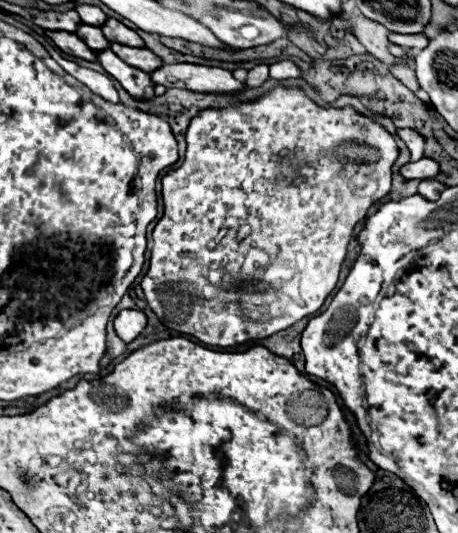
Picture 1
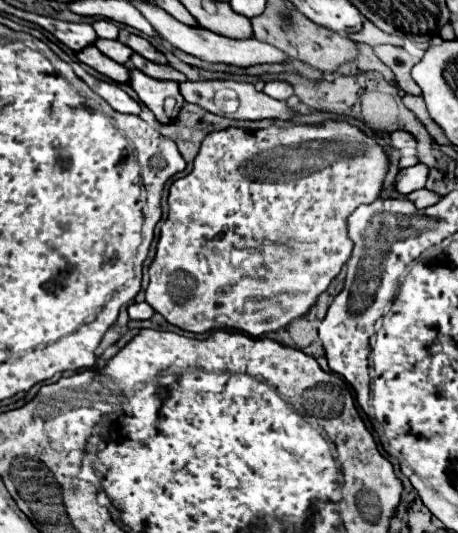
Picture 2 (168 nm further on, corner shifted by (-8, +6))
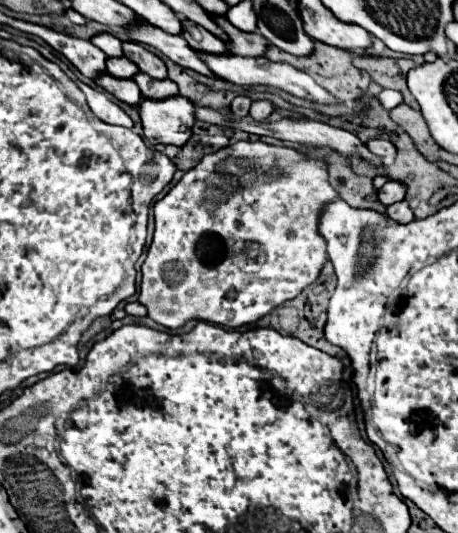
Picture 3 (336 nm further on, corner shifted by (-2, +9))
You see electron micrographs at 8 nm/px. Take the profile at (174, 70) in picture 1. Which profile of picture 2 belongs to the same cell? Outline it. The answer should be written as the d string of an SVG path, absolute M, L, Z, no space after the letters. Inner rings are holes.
M200 81L200 83L180 83L180 93L188 103L200 105L204 111L228 117L228 119L238 119L238 121L292 121L294 111L284 103L276 101L272 97L266 97L264 93L258 93L254 85L250 83L238 83L238 81Z

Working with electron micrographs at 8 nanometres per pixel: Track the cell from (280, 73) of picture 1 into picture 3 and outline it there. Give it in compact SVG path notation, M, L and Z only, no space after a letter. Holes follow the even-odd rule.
M256 100L256 102L252 102L250 114L256 120L264 120L264 118L268 118L272 114L272 110L274 110L274 104L270 100Z

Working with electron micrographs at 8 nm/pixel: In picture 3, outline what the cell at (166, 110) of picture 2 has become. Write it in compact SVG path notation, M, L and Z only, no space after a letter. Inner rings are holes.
M176 94L176 96L168 96L162 100L156 98L142 98L138 104L138 112L142 118L142 126L144 126L144 136L148 142L152 144L174 144L174 146L184 146L190 138L190 126L194 124L194 104Z

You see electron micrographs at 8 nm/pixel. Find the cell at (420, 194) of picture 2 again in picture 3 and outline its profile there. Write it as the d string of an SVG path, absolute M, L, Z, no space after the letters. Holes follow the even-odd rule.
M400 200L392 206L388 206L386 214L390 214L390 218L394 218L396 222L412 222L414 220L414 212L406 200Z

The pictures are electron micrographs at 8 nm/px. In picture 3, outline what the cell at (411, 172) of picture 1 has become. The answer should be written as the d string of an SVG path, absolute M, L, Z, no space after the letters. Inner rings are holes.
M388 180L382 188L380 188L380 192L378 192L378 196L380 196L380 202L382 204L386 204L386 206L390 206L390 204L394 204L394 202L398 202L398 200L402 200L404 196L406 196L406 184L404 182L394 182L394 180Z

